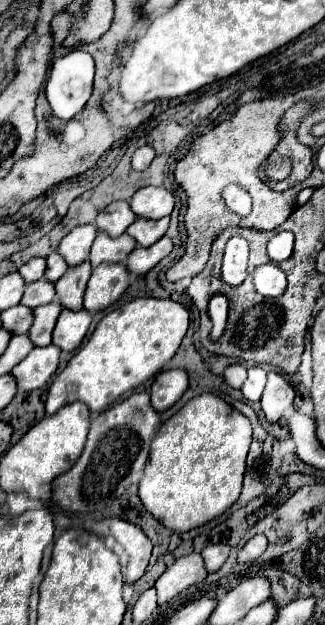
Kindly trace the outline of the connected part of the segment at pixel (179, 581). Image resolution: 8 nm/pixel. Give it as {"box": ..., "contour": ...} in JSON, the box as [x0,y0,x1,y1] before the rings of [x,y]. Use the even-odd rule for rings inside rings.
{"box":[155,552,207,604],"contour":[[[191,552],[183,558],[179,558],[173,566],[169,566],[161,578],[155,582],[157,588],[157,596],[159,596],[159,604],[169,602],[171,598],[175,598],[179,592],[183,592],[185,588],[193,586],[195,582],[205,580],[207,570],[205,570],[205,562],[203,556],[199,552]]]}

